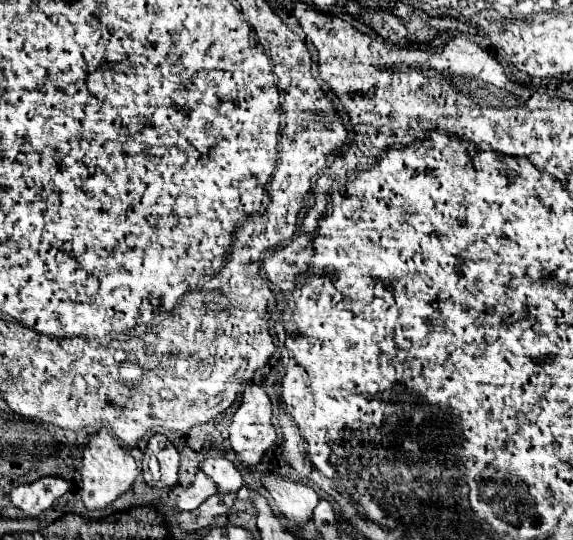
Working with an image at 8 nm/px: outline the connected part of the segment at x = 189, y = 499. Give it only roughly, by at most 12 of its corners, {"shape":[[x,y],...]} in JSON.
{"shape":[[203,471],[177,497],[177,511],[193,511],[217,487]]}

